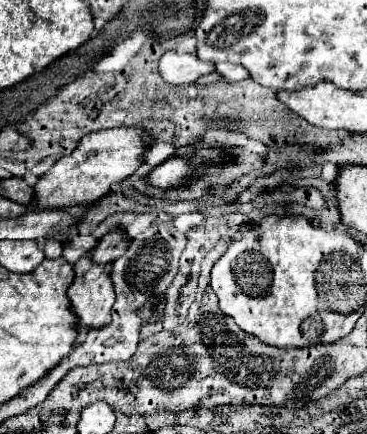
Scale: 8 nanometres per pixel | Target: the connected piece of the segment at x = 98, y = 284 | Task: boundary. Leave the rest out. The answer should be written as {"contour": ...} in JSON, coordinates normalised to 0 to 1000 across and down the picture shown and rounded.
{"contour":[[[245,583],[240,588],[223,588],[207,601],[202,629],[207,629],[207,643],[202,643],[196,661],[185,666],[185,684],[196,694],[202,721],[213,726],[218,758],[229,758],[229,753],[240,753],[240,758],[283,753],[300,740],[300,712],[311,703],[311,657],[305,657],[300,629],[283,620],[283,611],[256,606]]]}

